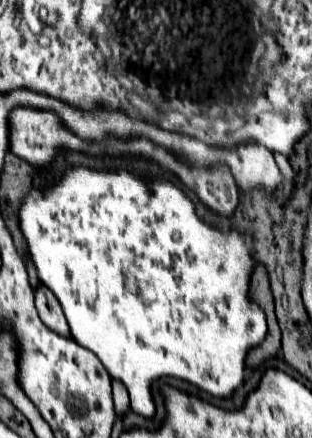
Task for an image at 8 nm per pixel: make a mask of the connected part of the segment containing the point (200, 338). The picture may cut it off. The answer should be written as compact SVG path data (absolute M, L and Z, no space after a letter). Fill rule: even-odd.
M67 169L65 177L53 183L53 187L47 187L45 191L31 189L31 193L27 195L19 211L19 223L21 223L25 241L27 241L27 251L37 267L37 275L41 283L47 285L59 299L65 311L67 323L71 327L71 337L79 345L91 349L101 359L101 363L105 365L105 369L109 371L113 379L123 381L131 397L131 409L143 417L153 417L155 413L155 405L151 397L151 381L163 375L185 379L215 397L229 397L245 379L247 351L259 345L267 333L265 313L249 299L249 275L253 269L253 261L249 257L249 247L245 243L245 237L239 233L229 233L229 231L221 231L215 227L207 227L195 215L195 205L191 203L191 199L179 187L175 187L173 183L165 183L165 181L168 180L147 180L138 175L125 173L125 171L97 173L89 169ZM131 257L135 259L135 267L129 265Z

